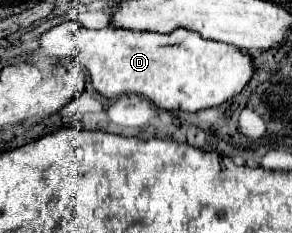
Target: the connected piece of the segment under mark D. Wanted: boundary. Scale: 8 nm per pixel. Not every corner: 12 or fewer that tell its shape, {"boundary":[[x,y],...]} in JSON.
{"boundary":[[189,30],[39,36],[105,98],[161,110],[221,106],[251,80],[235,46]]}

